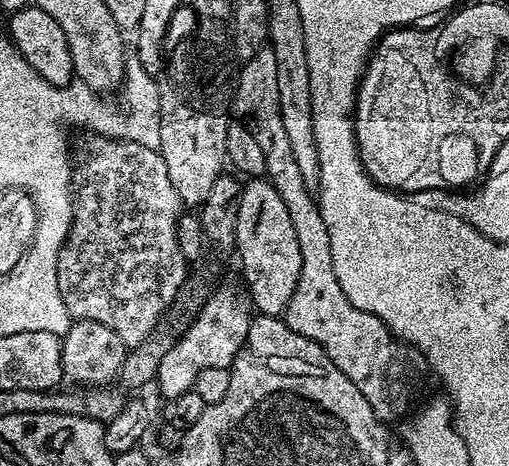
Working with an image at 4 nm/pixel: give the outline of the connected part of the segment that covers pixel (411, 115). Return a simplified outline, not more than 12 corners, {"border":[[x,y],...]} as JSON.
{"border":[[388,30],[355,96],[355,142],[384,190],[470,187],[471,142],[435,38]]}

